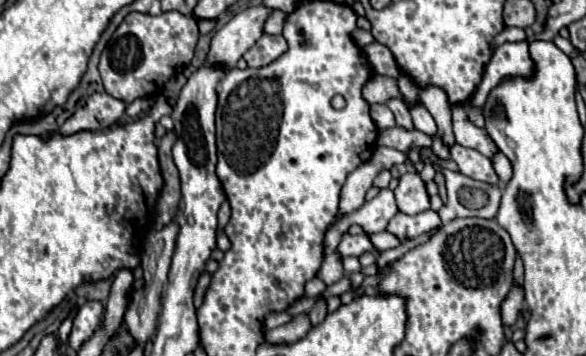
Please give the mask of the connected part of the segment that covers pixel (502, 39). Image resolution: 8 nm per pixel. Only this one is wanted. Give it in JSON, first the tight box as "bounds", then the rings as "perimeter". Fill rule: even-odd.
{"bounds":[493,27,525,48],"perimeter":[[[505,27],[505,30],[493,40],[493,48],[505,44],[505,42],[521,42],[525,40],[525,30],[516,27]]]}

